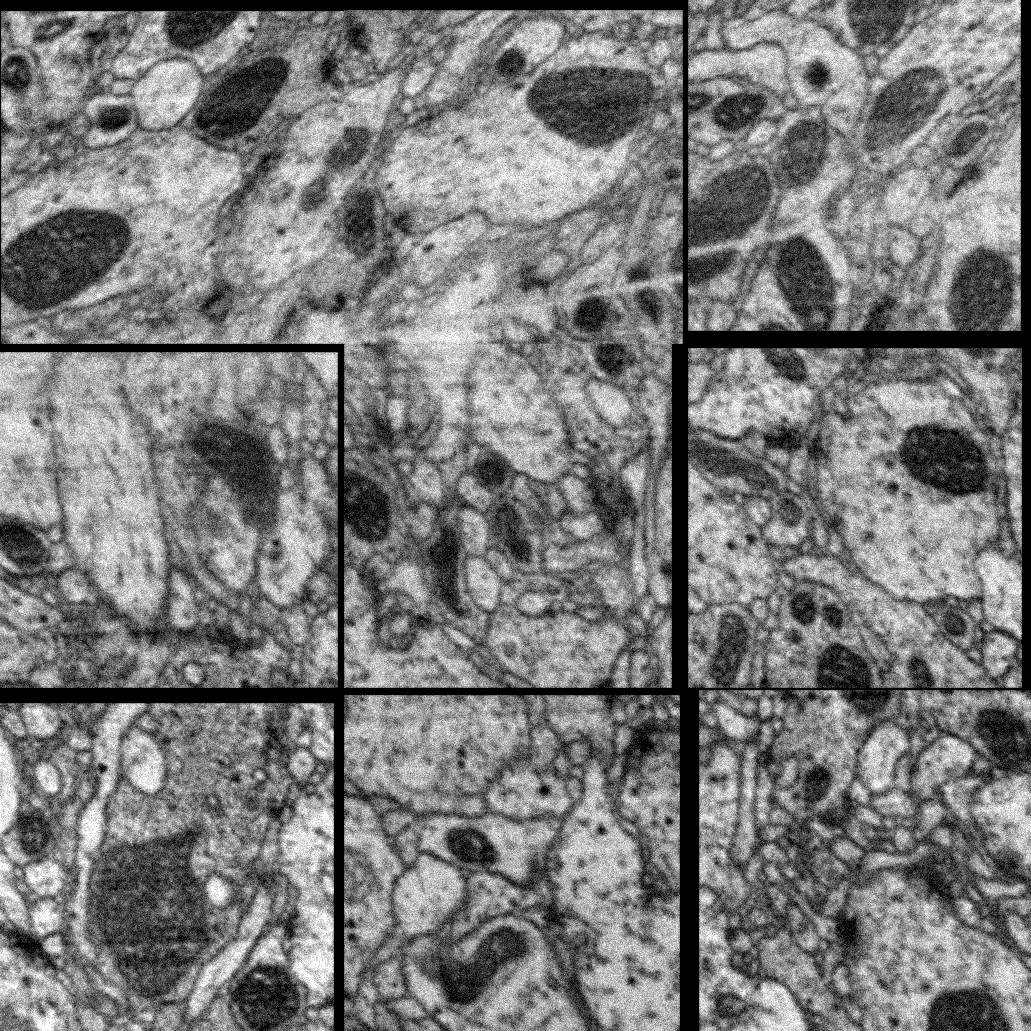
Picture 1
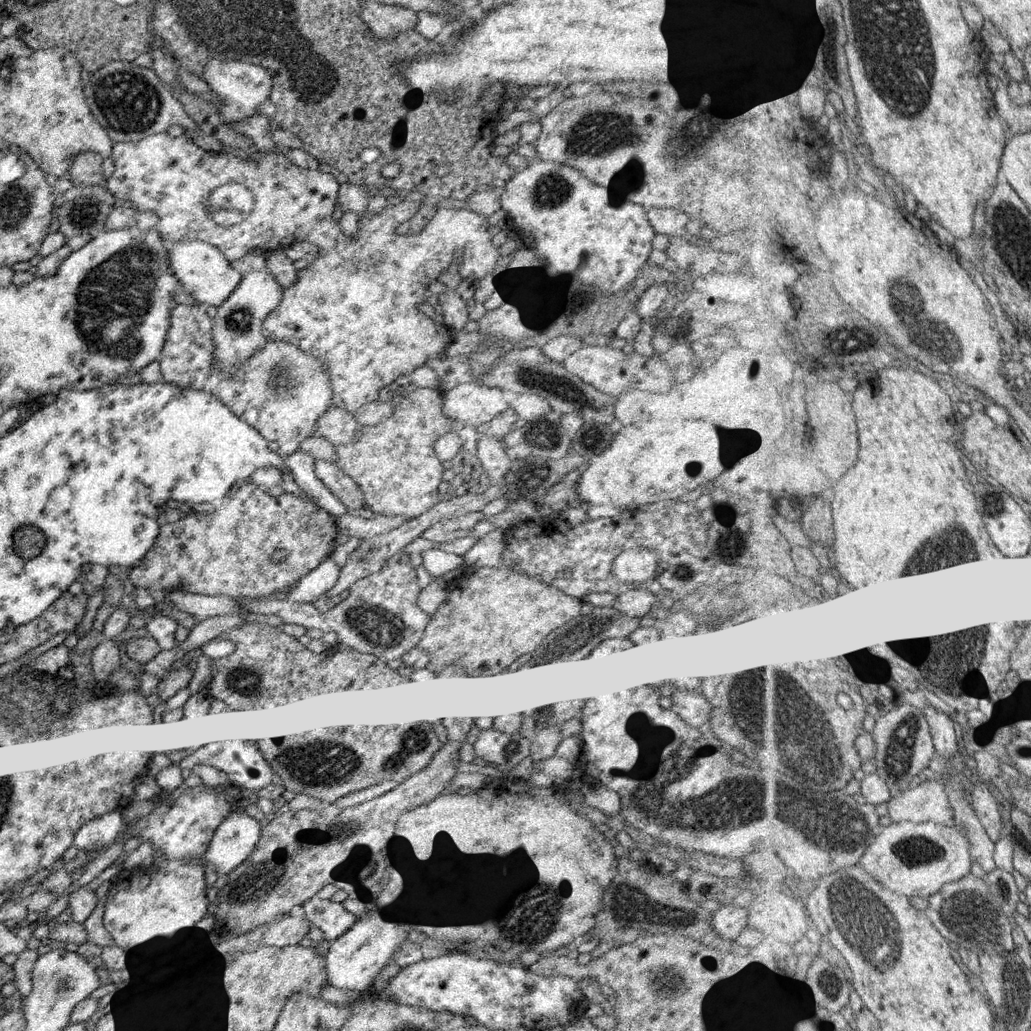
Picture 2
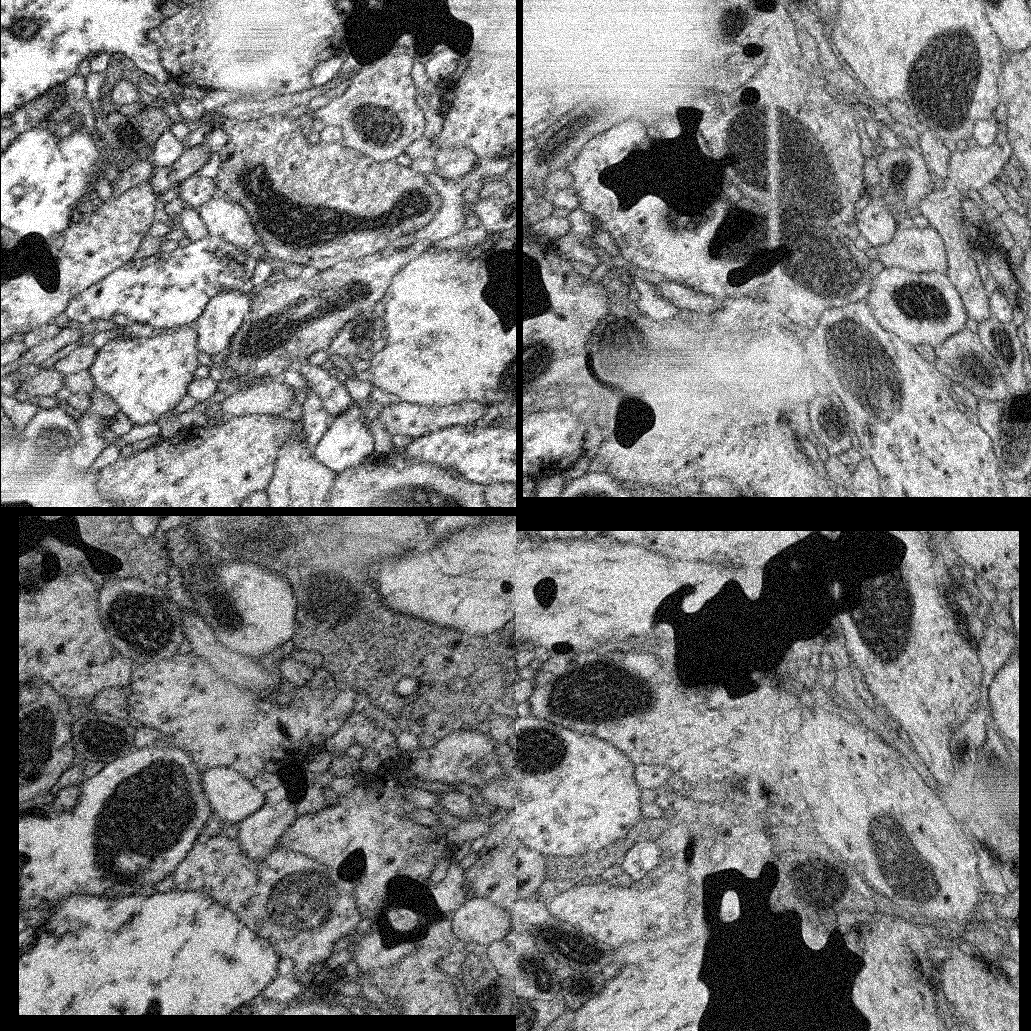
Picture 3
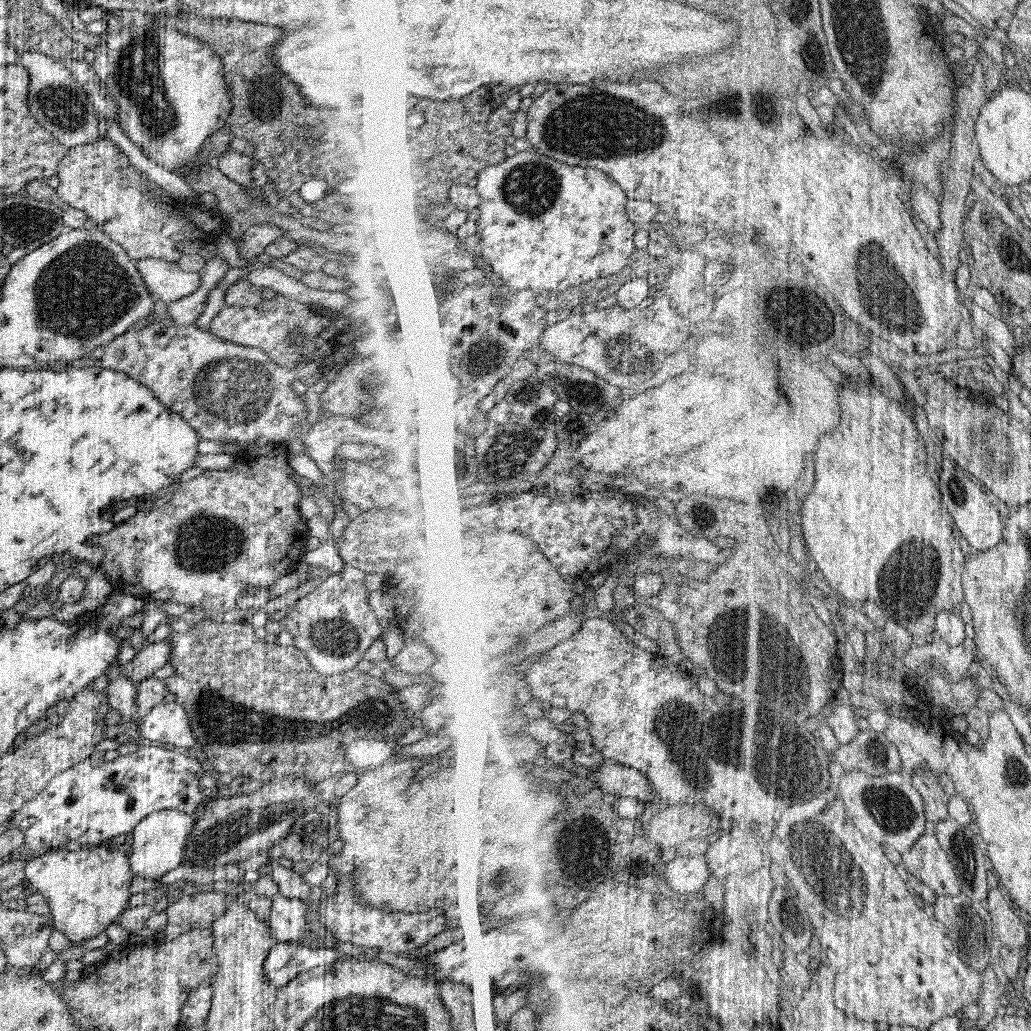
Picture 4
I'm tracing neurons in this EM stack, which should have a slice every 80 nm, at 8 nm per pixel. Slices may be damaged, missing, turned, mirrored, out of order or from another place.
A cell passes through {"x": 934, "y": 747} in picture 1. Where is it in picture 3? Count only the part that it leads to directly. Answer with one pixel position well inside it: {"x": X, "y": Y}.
{"x": 223, "y": 315}

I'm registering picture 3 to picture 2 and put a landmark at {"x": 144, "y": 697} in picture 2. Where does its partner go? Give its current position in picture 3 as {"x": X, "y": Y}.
{"x": 146, "y": 183}

